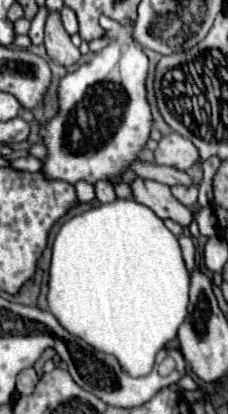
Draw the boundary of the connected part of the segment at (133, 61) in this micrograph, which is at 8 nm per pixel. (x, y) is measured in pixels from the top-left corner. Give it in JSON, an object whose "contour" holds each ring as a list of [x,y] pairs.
{"contour":[[[101,17],[101,27],[113,39],[109,47],[95,53],[89,63],[81,65],[77,71],[65,75],[59,83],[59,113],[49,123],[43,125],[41,135],[49,157],[43,161],[43,173],[49,179],[61,179],[67,183],[87,181],[95,183],[101,179],[113,179],[119,171],[127,169],[137,153],[145,147],[151,131],[151,109],[145,99],[145,77],[147,77],[147,55],[143,47],[131,39],[133,25],[119,25],[107,17]]]}

